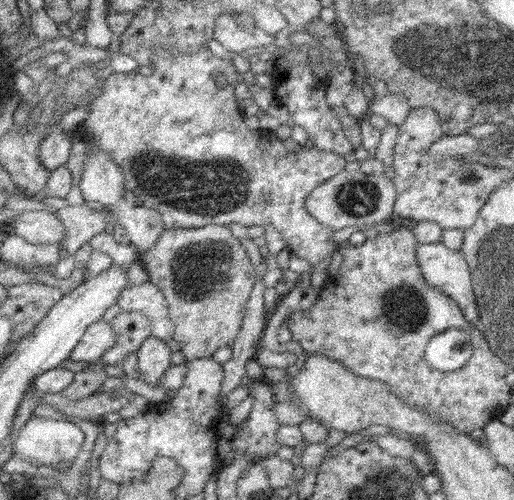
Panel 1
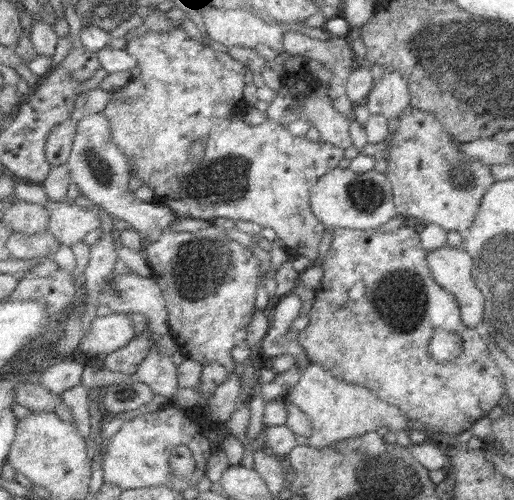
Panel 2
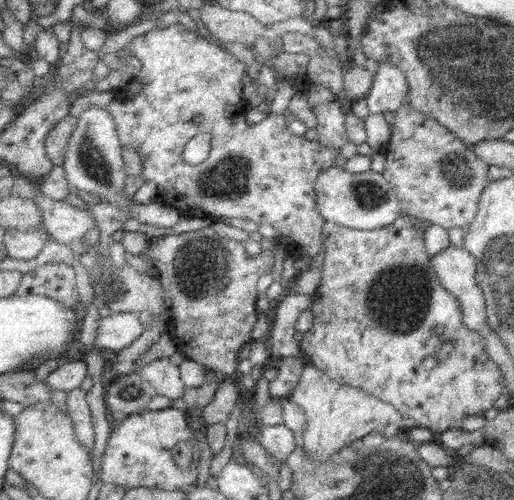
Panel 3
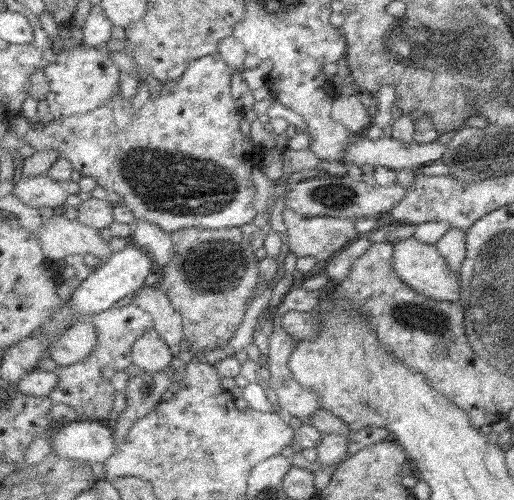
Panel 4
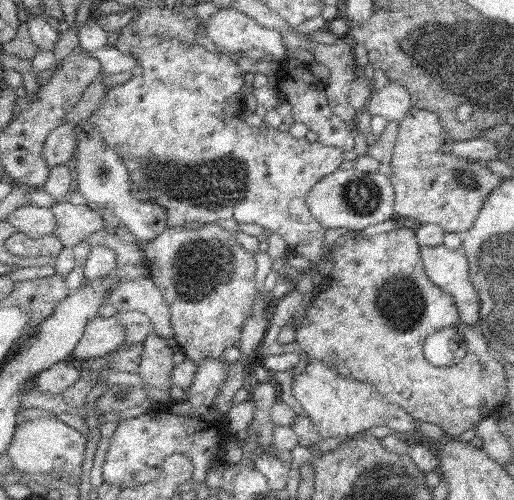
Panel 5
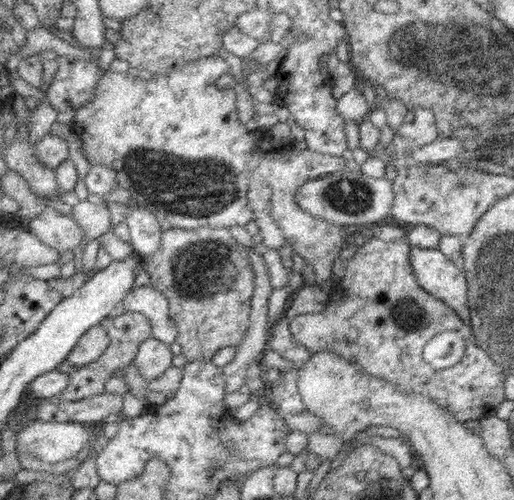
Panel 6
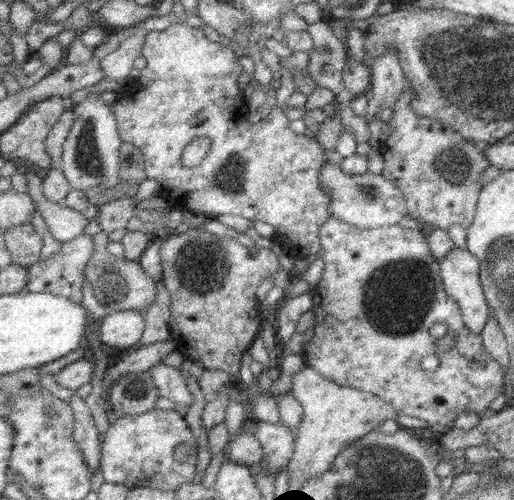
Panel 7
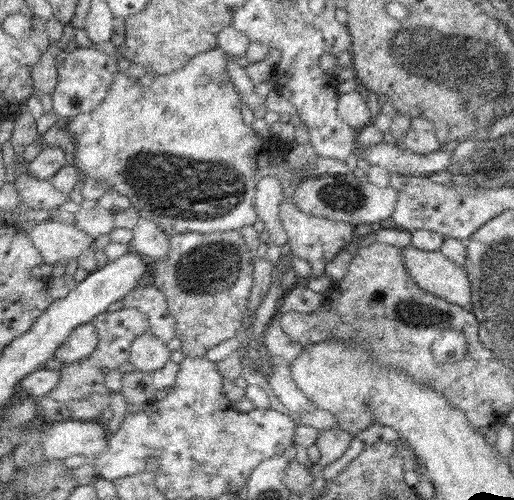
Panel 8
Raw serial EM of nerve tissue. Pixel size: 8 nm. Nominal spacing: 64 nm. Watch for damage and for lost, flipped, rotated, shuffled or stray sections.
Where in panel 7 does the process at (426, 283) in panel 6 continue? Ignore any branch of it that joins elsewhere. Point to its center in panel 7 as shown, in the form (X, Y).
(459, 270)

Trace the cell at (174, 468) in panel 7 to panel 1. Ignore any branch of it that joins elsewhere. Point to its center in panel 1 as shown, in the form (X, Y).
(194, 428)

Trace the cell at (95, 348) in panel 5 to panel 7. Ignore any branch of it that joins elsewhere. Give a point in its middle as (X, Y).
(125, 329)

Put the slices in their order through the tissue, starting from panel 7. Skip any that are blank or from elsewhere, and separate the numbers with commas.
7, 3, 2, 5, 1, 6, 8, 4

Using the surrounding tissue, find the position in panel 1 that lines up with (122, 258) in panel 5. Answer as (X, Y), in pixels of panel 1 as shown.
(121, 261)

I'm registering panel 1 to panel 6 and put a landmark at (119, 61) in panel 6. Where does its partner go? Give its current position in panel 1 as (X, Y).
(125, 60)

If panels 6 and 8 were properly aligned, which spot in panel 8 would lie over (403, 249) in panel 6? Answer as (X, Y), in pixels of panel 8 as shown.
(403, 250)

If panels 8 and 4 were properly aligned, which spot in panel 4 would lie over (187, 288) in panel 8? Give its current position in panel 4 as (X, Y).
(190, 287)

